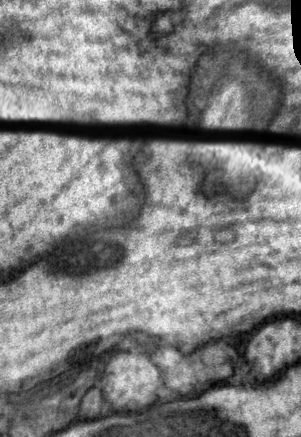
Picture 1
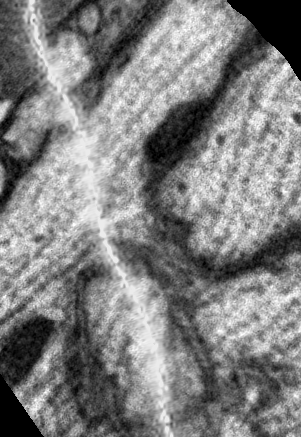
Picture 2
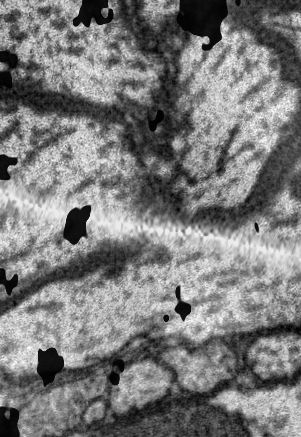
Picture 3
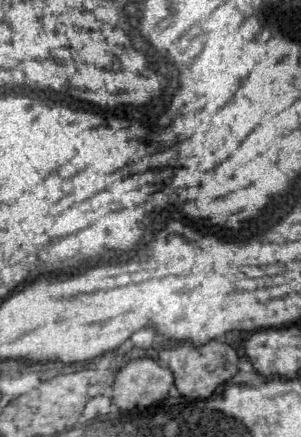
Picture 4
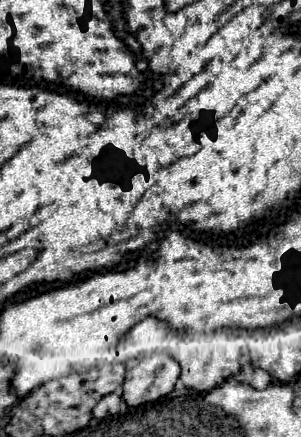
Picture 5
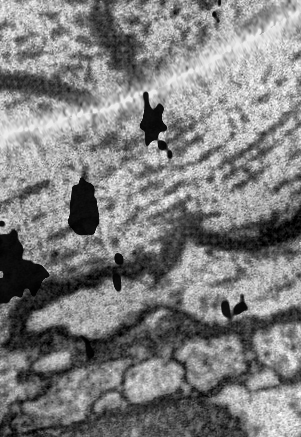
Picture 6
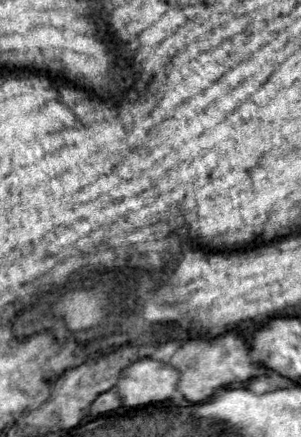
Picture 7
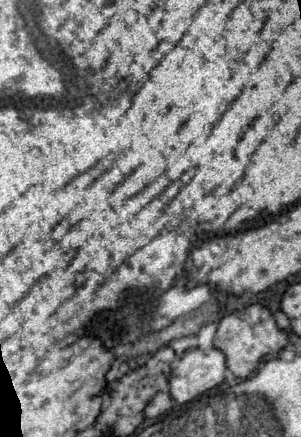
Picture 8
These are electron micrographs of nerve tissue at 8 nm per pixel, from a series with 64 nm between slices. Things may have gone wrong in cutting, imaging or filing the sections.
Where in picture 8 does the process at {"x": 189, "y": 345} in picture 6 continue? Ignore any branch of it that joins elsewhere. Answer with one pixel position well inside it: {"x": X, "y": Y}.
{"x": 248, "y": 335}

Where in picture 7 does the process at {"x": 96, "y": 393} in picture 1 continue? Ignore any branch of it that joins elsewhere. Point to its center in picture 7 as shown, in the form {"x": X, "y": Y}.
{"x": 108, "y": 403}

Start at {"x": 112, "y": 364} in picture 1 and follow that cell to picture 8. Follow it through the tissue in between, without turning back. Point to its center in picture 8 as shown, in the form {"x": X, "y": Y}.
{"x": 201, "y": 370}

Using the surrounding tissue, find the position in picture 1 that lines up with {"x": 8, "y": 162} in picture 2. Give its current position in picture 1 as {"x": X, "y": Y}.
{"x": 242, "y": 349}

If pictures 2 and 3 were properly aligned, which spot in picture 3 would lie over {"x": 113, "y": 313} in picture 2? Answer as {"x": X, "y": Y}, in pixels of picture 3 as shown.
{"x": 229, "y": 164}

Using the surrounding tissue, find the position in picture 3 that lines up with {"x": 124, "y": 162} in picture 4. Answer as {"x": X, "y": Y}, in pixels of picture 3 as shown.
{"x": 118, "y": 163}

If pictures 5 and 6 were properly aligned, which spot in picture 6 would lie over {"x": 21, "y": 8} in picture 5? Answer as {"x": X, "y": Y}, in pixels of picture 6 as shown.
{"x": 21, "y": 16}

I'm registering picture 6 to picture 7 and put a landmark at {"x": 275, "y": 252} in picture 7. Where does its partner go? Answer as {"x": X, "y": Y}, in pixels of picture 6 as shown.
{"x": 285, "y": 252}

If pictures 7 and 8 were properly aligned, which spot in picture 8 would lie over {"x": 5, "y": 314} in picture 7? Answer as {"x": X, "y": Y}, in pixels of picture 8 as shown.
{"x": 41, "y": 345}

